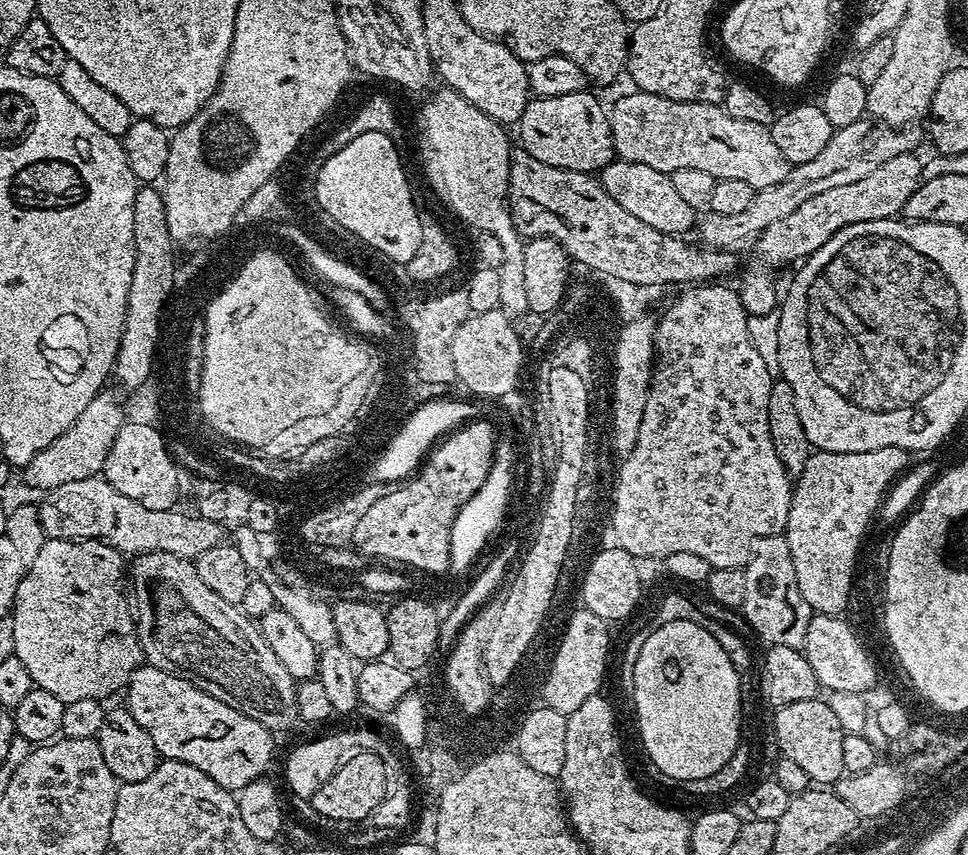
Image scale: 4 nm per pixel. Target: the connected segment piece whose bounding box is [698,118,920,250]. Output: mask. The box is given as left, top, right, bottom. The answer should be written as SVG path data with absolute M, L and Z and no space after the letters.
M863 118L848 126L833 131L830 142L826 142L823 150L816 157L810 158L810 162L789 167L788 177L774 186L753 191L750 202L743 211L738 214L718 214L708 210L699 217L700 228L699 243L705 248L735 249L735 244L743 240L751 241L766 230L766 226L774 226L774 222L782 222L786 214L798 210L802 202L814 198L814 194L822 194L826 190L834 190L834 186L847 186L849 182L858 182L866 178L882 162L890 162L890 158L898 158L898 154L907 152L915 153L920 144L920 136L917 129L912 126L903 128L890 128L887 124L881 124L871 118Z

